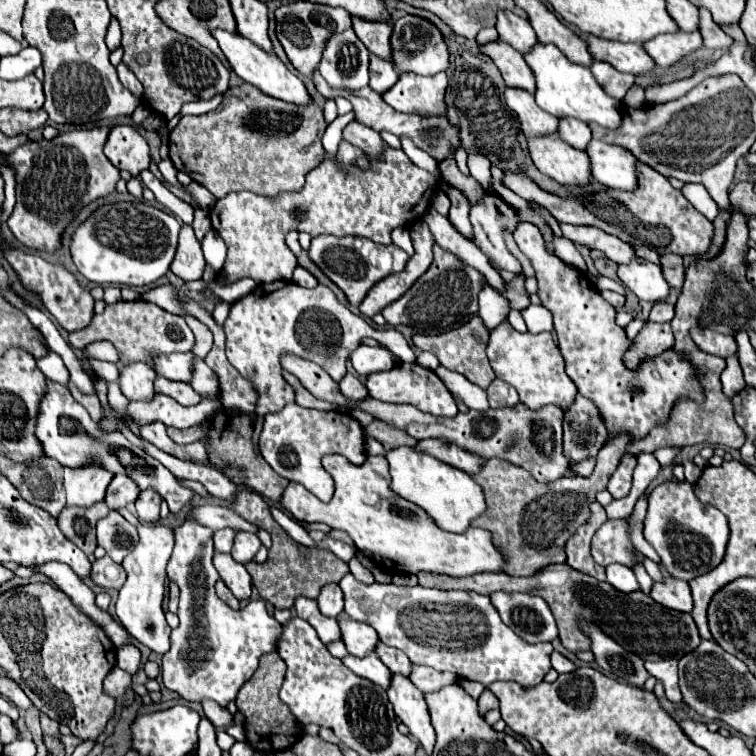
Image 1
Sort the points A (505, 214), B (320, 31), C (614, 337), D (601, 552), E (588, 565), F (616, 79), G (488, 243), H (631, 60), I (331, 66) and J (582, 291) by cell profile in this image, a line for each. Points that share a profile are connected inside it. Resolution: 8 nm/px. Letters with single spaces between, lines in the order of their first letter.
A G
B
C J
D
E
F
H
I

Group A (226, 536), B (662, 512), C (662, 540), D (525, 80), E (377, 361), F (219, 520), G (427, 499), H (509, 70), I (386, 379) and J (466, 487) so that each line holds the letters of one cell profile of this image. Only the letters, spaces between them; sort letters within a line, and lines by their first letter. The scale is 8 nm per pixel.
A
B C
D H
E
F
G J
I

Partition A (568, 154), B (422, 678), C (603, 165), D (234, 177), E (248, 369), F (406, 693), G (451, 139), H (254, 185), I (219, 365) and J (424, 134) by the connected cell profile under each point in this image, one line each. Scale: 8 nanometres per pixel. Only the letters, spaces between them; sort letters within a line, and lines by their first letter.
A
B
C
D H
E
F
G J
I

